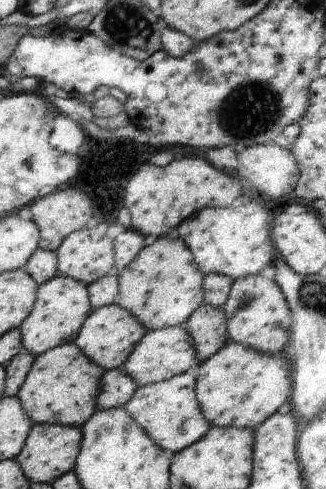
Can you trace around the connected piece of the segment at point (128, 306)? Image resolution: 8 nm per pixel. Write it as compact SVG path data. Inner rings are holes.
M174 234L156 238L119 278L119 302L125 310L136 316L148 330L184 326L192 314L203 306L205 274L190 248Z

